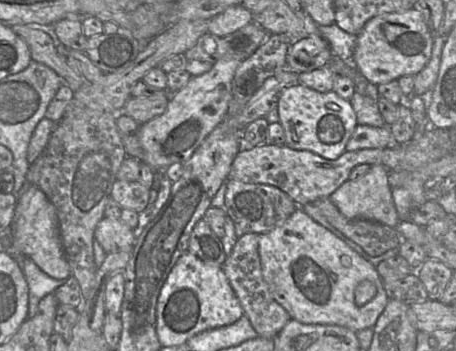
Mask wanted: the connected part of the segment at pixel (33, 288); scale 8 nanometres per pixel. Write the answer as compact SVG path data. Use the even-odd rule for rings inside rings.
M25 258L20 269L28 286L28 318L32 318L37 312L40 300L54 293L65 280L50 277L29 258Z

